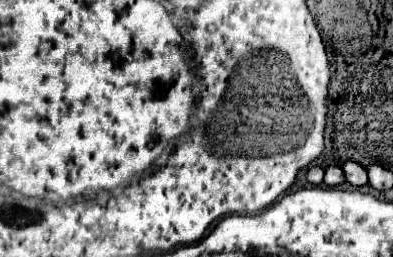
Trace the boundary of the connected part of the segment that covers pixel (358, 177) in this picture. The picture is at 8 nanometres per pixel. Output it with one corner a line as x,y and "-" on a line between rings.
345,162
341,168
343,168
345,178
347,178
349,184
353,184
353,186
365,186
365,184
369,184
367,170
361,164
357,164
357,162

